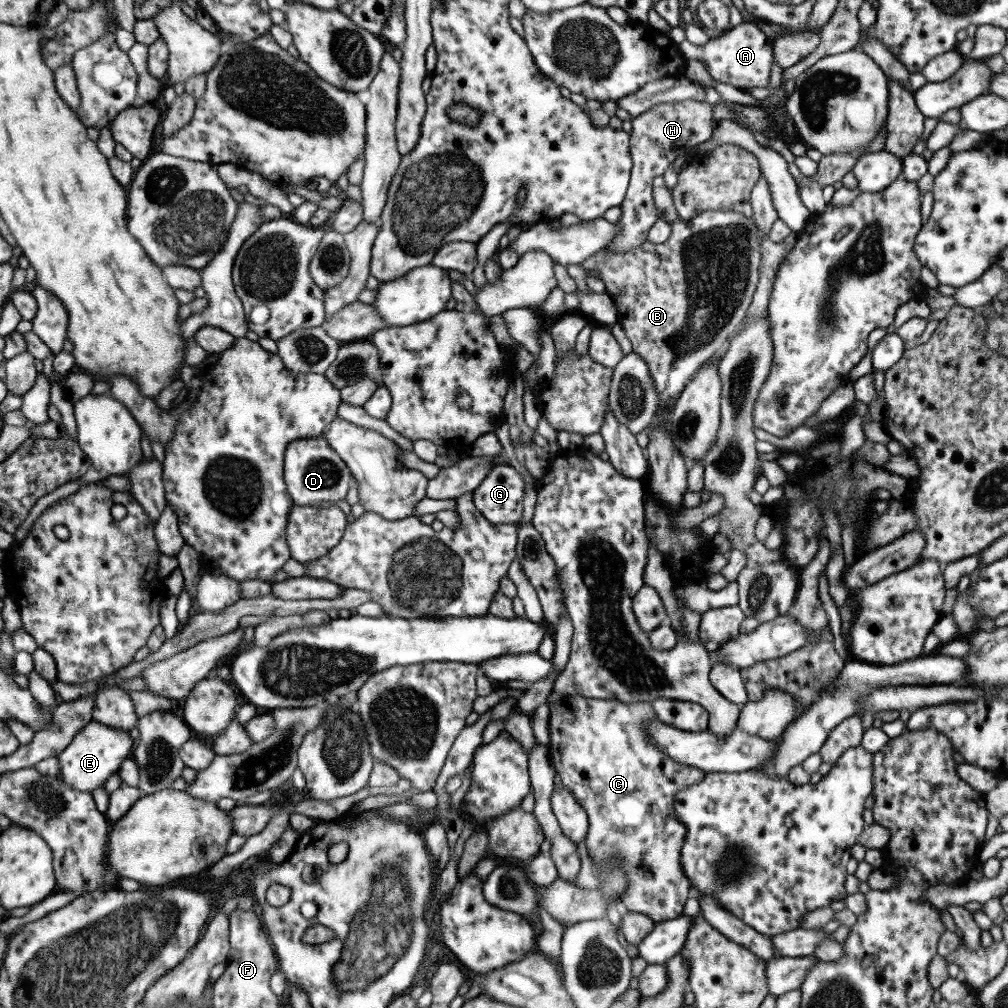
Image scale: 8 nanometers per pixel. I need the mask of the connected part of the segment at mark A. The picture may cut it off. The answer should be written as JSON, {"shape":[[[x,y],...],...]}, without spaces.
{"shape":[[[743,22],[739,26],[727,28],[718,37],[710,38],[697,46],[687,42],[687,39],[677,44],[683,60],[698,60],[702,62],[709,76],[736,88],[765,88],[769,82],[772,57],[772,43],[768,36],[758,29],[754,23]]]}

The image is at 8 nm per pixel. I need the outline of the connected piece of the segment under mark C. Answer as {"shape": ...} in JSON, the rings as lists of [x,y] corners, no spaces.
{"shape":[[[565,696],[555,701],[551,705],[548,713],[549,742],[548,751],[550,754],[551,764],[554,771],[559,776],[562,785],[573,796],[577,803],[583,808],[587,818],[587,833],[585,838],[585,847],[587,848],[587,856],[595,865],[599,865],[601,869],[611,869],[613,865],[619,865],[619,869],[625,875],[627,886],[625,890],[618,896],[619,902],[625,906],[625,910],[629,912],[641,912],[650,916],[650,919],[658,923],[659,921],[671,920],[682,914],[683,903],[689,896],[689,880],[685,878],[683,870],[681,870],[680,852],[685,837],[685,827],[679,824],[679,820],[675,820],[675,812],[673,812],[673,802],[676,792],[683,790],[687,786],[697,784],[700,778],[704,777],[704,772],[697,768],[687,767],[684,764],[673,762],[648,736],[644,726],[653,718],[654,712],[652,706],[648,702],[634,703],[617,703],[616,700],[591,699],[581,696]]]}

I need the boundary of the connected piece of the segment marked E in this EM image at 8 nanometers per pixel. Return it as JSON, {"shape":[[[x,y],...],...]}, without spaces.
{"shape":[[[93,719],[81,732],[73,739],[73,742],[58,756],[60,764],[60,779],[75,790],[82,790],[83,792],[93,792],[100,786],[105,784],[107,778],[111,778],[118,768],[121,766],[123,760],[129,758],[127,754],[131,752],[131,738],[129,734],[125,734],[121,728],[111,728],[109,724],[103,724],[102,721]]]}

